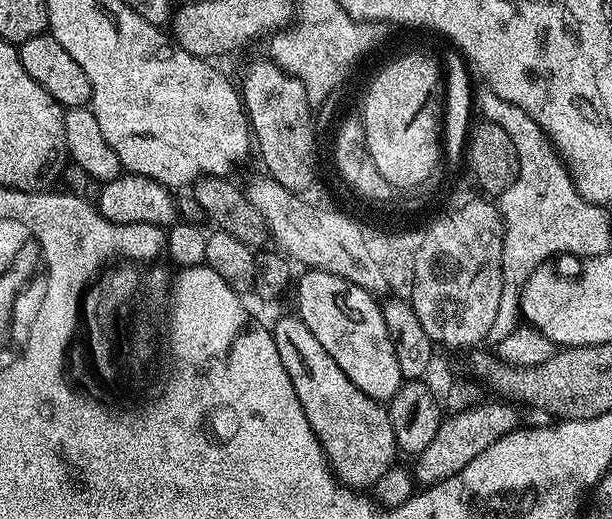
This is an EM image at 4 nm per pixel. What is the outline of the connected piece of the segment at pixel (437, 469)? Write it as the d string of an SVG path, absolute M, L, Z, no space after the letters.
M481 402L470 412L453 412L447 418L441 419L438 434L434 434L430 446L426 446L426 450L422 450L420 455L415 457L414 480L417 485L438 484L446 478L454 478L454 474L458 474L462 466L470 466L470 462L474 462L474 458L478 458L478 454L482 454L486 446L517 427L517 409L511 403L488 403Z

